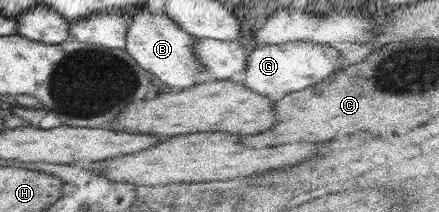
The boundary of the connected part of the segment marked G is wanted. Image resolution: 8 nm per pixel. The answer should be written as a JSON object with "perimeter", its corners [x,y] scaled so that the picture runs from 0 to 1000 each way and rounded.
{"perimeter":[[[663,193],[588,217],[572,231],[558,325],[549,344],[528,354],[522,377],[629,476],[649,458],[651,443],[686,429],[749,363],[770,330],[768,307],[781,283],[784,264],[777,245],[763,236],[752,208]]]}

